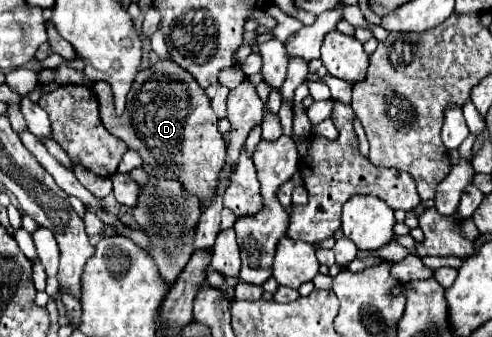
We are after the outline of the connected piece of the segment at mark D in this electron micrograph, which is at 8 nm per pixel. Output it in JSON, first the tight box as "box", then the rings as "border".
{"box":[93,61,227,207],"border":[[[157,61],[155,67],[141,69],[133,81],[127,97],[127,107],[121,117],[113,113],[111,89],[99,81],[93,93],[101,107],[101,121],[105,129],[123,139],[129,149],[137,151],[143,163],[155,169],[155,177],[177,177],[187,193],[199,197],[201,207],[213,197],[217,177],[225,161],[227,143],[217,131],[217,117],[211,109],[209,97],[193,79],[191,73],[181,69],[175,61]]]}

